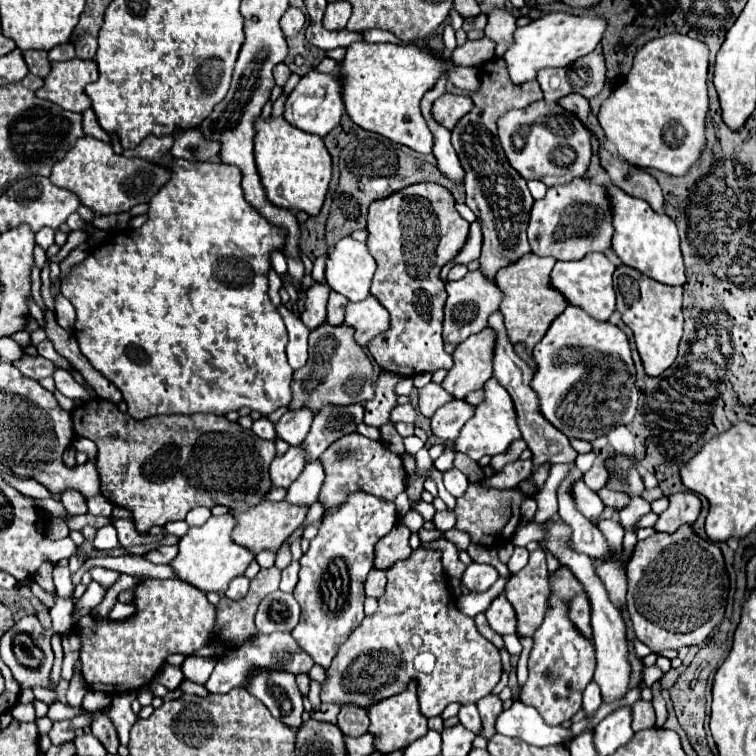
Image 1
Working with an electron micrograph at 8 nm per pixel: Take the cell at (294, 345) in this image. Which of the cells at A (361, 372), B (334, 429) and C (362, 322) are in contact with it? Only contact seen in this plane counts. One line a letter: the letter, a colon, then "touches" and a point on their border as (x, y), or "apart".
A: touches (308, 352)
B: apart
C: apart

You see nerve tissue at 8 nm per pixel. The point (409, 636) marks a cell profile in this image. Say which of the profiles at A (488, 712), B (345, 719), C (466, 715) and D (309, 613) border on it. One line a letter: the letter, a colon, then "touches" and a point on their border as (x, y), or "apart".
A: touches (483, 697)
B: touches (356, 705)
C: touches (468, 702)
D: touches (344, 642)

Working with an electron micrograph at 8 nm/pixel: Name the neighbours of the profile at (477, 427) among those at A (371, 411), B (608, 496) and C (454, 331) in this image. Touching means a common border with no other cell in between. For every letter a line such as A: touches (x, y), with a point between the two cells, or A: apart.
A: apart
B: apart
C: apart

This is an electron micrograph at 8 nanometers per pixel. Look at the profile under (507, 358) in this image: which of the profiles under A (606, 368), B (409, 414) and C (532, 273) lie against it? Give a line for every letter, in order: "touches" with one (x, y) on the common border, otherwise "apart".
A: touches (542, 413)
B: apart
C: touches (505, 328)

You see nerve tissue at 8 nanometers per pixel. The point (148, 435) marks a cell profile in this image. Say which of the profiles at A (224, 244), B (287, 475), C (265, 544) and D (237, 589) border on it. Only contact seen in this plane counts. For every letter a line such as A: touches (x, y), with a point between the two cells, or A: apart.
A: touches (173, 415)
B: touches (269, 473)
C: touches (250, 508)
D: apart

